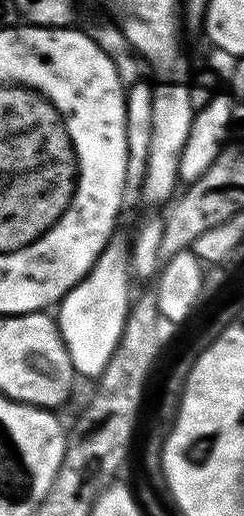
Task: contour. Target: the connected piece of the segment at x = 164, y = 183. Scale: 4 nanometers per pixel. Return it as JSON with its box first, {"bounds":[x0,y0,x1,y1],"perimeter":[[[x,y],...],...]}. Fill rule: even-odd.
{"bounds":[142,83,196,201],"perimeter":[[[158,83],[153,89],[153,139],[149,143],[149,159],[147,170],[143,176],[142,200],[163,201],[172,200],[176,192],[175,184],[180,184],[179,156],[185,150],[189,139],[191,121],[196,110],[189,103],[188,83]],[[175,189],[175,190],[174,190]],[[172,192],[172,193],[171,193]]]}

